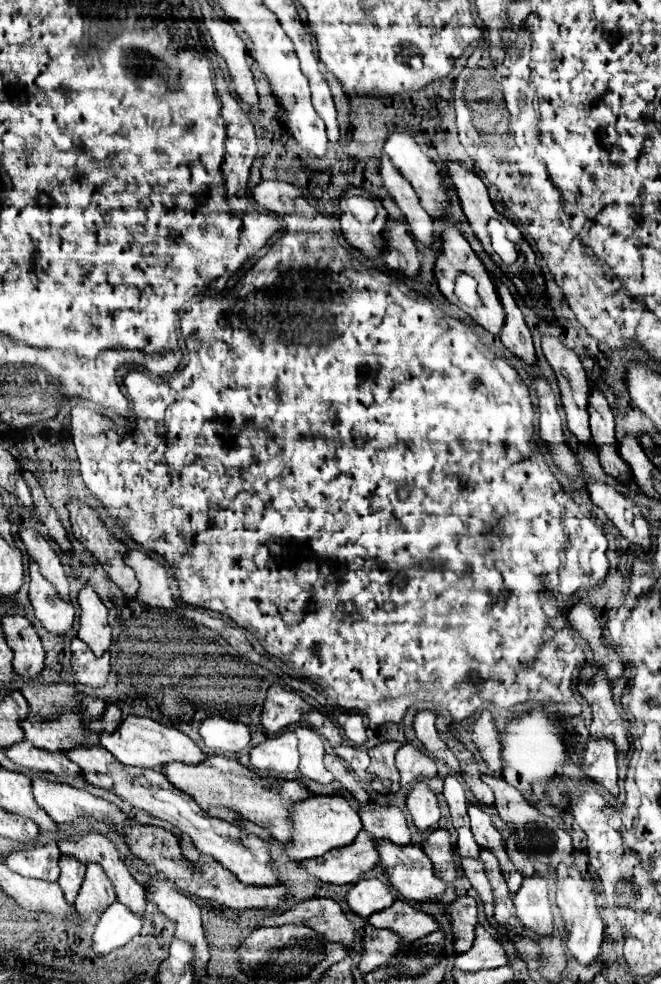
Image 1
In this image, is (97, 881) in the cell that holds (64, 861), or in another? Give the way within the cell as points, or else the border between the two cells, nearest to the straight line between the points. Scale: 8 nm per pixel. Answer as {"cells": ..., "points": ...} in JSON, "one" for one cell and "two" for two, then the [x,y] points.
{"cells":"two","points":[[74,905],[76,897],[80,892],[82,881],[84,880],[86,874],[86,865]]}

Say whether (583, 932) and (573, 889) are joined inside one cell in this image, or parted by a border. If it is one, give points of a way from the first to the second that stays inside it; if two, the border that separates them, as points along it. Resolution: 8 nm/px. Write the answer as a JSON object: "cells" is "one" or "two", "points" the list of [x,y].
{"cells":"one","points":[[580,912]]}

